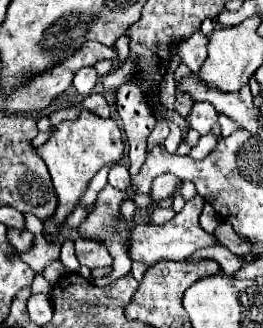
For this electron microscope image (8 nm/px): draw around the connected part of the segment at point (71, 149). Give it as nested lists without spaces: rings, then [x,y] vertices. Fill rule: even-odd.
[[[81,112],[81,116],[75,122],[61,122],[55,128],[55,134],[37,148],[37,154],[43,158],[43,162],[49,168],[51,180],[53,180],[53,188],[57,194],[57,212],[55,216],[51,216],[51,220],[45,222],[45,238],[47,242],[53,242],[59,238],[61,226],[65,222],[65,218],[75,210],[81,194],[87,190],[91,178],[107,164],[115,164],[121,156],[123,156],[123,138],[121,138],[121,130],[117,126],[115,120],[107,118],[99,118],[91,112]]]

